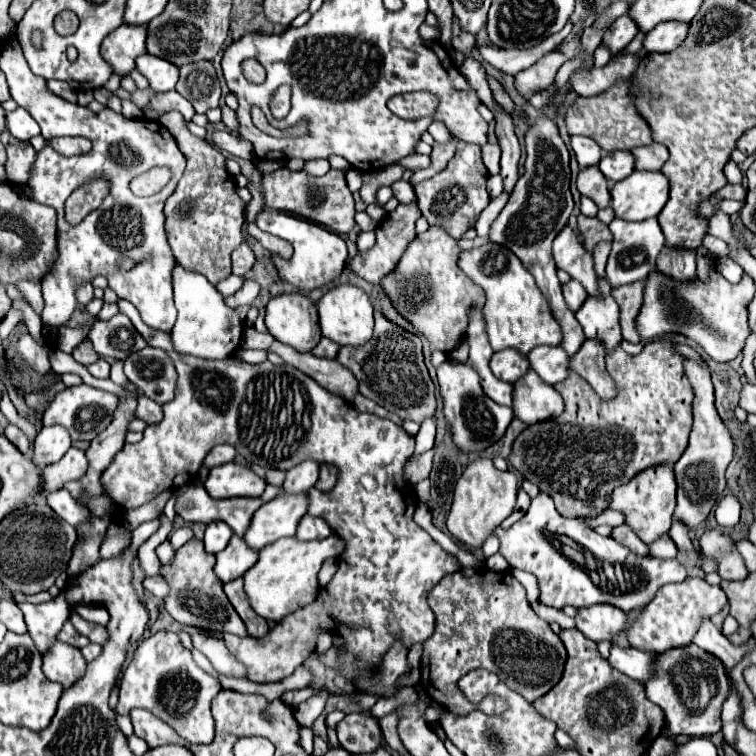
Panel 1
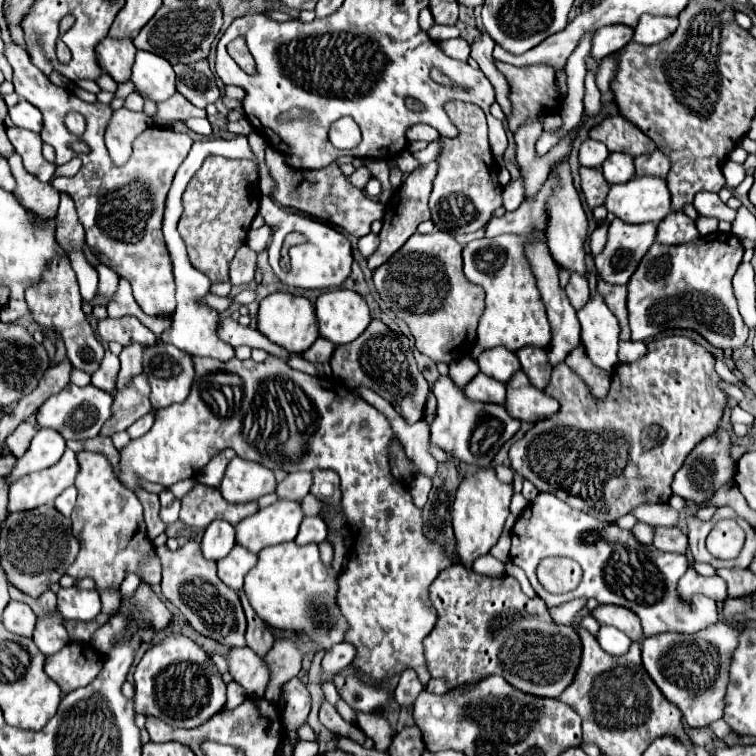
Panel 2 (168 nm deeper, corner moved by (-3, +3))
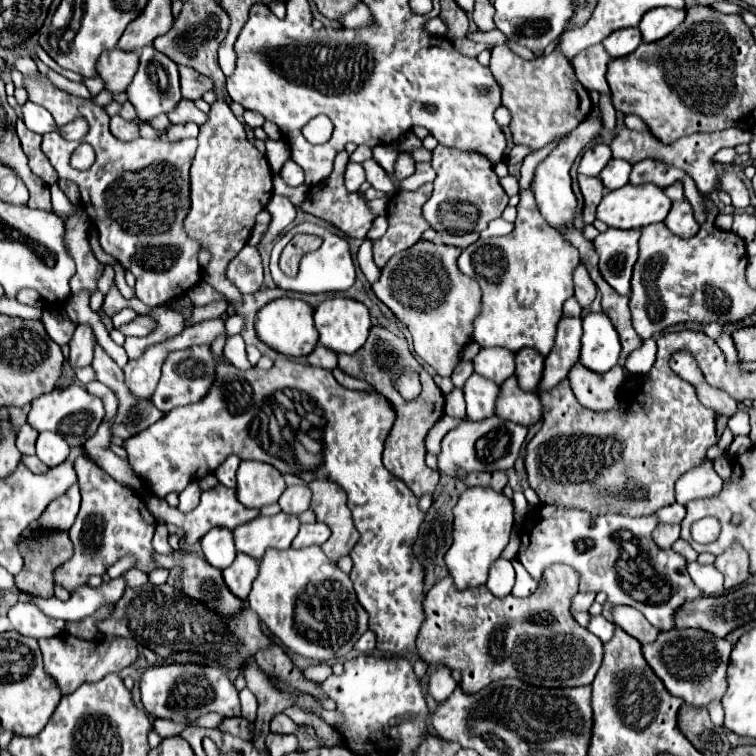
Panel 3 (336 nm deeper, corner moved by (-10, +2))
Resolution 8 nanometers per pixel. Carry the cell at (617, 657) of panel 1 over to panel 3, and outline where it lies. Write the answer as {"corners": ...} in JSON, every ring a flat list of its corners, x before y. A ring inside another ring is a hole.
{"corners":[[600,614,600,616,590,616,588,630,590,630,592,634,596,634,602,642,608,642,608,640,614,636,614,624,608,622,602,614]]}

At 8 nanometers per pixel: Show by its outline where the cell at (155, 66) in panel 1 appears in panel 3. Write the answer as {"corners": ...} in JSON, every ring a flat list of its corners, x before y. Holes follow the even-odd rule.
{"corners":[[152,46,142,48,140,50,140,68,138,68,136,76,132,78,130,86,126,88,128,102,134,106,136,118,142,120,142,122,150,122,158,114,172,112,178,106,178,102,182,100,180,80,178,78,180,78,178,68,176,68,176,64,172,60,168,60,168,56,164,56,162,52,158,52]]}

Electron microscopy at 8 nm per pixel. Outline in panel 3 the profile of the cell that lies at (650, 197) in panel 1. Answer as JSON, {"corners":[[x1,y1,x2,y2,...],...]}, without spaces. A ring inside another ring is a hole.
{"corners":[[654,184,632,186,606,192,596,208,596,218,608,228,644,228,654,222,662,222,668,214,672,200]]}

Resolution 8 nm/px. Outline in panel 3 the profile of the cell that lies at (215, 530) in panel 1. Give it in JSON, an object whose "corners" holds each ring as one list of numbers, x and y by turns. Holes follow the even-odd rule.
{"corners":[[212,528,202,540,202,552,208,564,214,568,228,568,236,558,236,548,232,540,232,532,228,528]]}

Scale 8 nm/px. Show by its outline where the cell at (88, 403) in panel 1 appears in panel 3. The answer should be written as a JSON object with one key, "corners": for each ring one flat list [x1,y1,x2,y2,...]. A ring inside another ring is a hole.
{"corners":[[70,384,64,388,56,388,48,394,38,396,36,400,32,400,32,408,28,412,28,424,32,428,36,428,38,432,50,430,60,434,70,446,84,446,84,442,88,438,92,438,100,426,104,418,104,406,102,400,88,394,86,388,82,388,80,384]]}

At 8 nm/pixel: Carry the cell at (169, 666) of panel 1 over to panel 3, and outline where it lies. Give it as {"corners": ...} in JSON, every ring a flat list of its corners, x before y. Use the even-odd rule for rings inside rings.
{"corners":[[170,664,146,668,140,678,142,704,154,718,168,718,174,722,196,720,206,712,216,712,224,718,240,716,238,690,228,680,222,668,196,666,196,664]]}

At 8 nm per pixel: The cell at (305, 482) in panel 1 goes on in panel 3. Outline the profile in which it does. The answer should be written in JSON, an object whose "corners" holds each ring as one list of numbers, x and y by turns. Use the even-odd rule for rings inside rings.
{"corners":[[288,486,286,492,280,496,278,504,280,504,282,512,298,516,300,512,310,508,310,496,312,496,312,492,306,486]]}

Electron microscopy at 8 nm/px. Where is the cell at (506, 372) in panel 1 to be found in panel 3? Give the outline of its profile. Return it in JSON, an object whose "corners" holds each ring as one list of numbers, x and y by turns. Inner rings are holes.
{"corners":[[482,348,474,358,474,372,502,384,514,374,514,354,506,348]]}

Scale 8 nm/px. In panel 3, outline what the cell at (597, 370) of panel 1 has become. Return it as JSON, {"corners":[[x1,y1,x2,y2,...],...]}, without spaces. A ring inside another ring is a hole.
{"corners":[[576,364,570,374,570,386,576,400,590,410,610,410,618,404,618,388,626,380,626,370,622,366,612,368,606,374,588,372,582,364]]}

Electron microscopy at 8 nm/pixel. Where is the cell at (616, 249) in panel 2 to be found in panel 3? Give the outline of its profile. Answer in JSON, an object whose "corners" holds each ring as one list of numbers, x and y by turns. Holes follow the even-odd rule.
{"corners":[[608,228,592,240,594,250,600,256,598,266,602,278,622,296,630,294,632,266,638,258,638,238,640,230]]}

